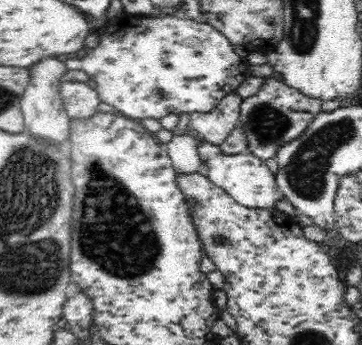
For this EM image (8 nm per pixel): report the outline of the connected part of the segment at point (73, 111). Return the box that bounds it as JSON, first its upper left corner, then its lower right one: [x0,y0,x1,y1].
[59,82,101,120]

